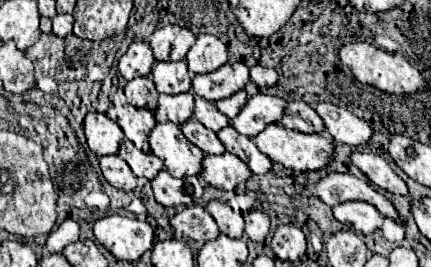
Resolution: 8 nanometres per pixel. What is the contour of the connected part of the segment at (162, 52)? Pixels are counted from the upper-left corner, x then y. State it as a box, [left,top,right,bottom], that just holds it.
[150,26,196,62]

